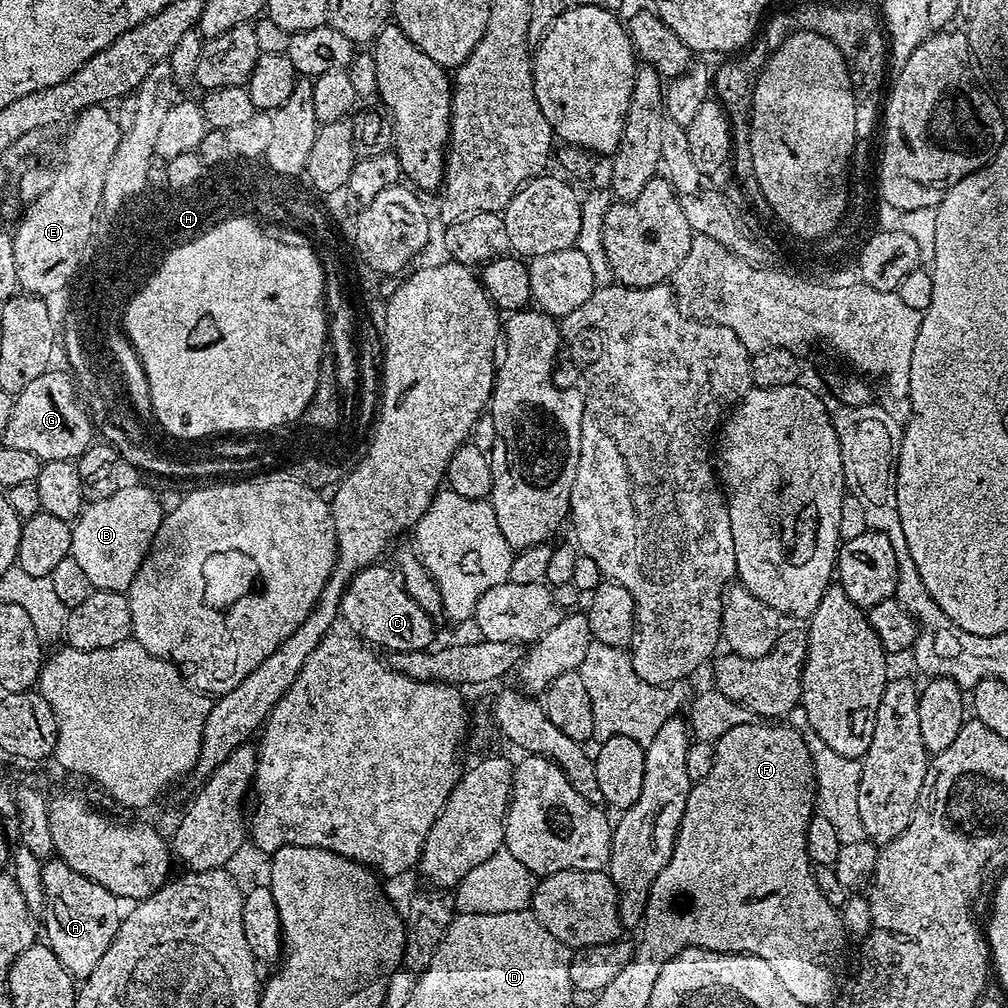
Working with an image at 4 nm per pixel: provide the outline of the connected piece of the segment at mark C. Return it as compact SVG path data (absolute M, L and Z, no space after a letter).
M377 562L375 564L371 564L370 567L364 568L363 571L360 573L357 573L356 576L353 577L351 583L348 584L347 591L344 592L344 598L342 602L340 603L340 616L342 617L342 620L345 620L346 623L349 624L352 628L360 628L359 635L363 637L365 641L373 642L372 640L377 640L378 643L381 644L382 647L384 647L384 650L387 650L388 652L413 652L414 650L428 650L433 647L434 641L432 639L435 638L436 632L434 629L432 629L432 624L434 624L433 617L429 616L428 612L422 608L410 596L408 591L404 589L404 581L400 579L399 575L395 571L392 572L388 568L383 568L383 563Z

